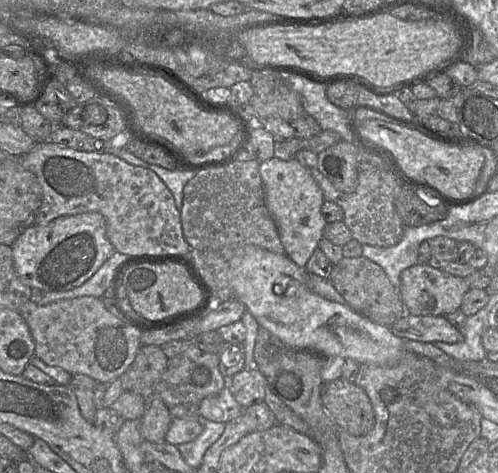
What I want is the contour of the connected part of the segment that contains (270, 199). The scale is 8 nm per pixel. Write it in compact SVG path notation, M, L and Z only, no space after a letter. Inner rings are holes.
M272 157L261 162L259 173L263 183L265 205L276 223L281 243L286 255L299 267L305 268L314 251L319 248L327 221L321 213L324 196L321 188L313 178L311 170L303 167L296 158L283 161Z

